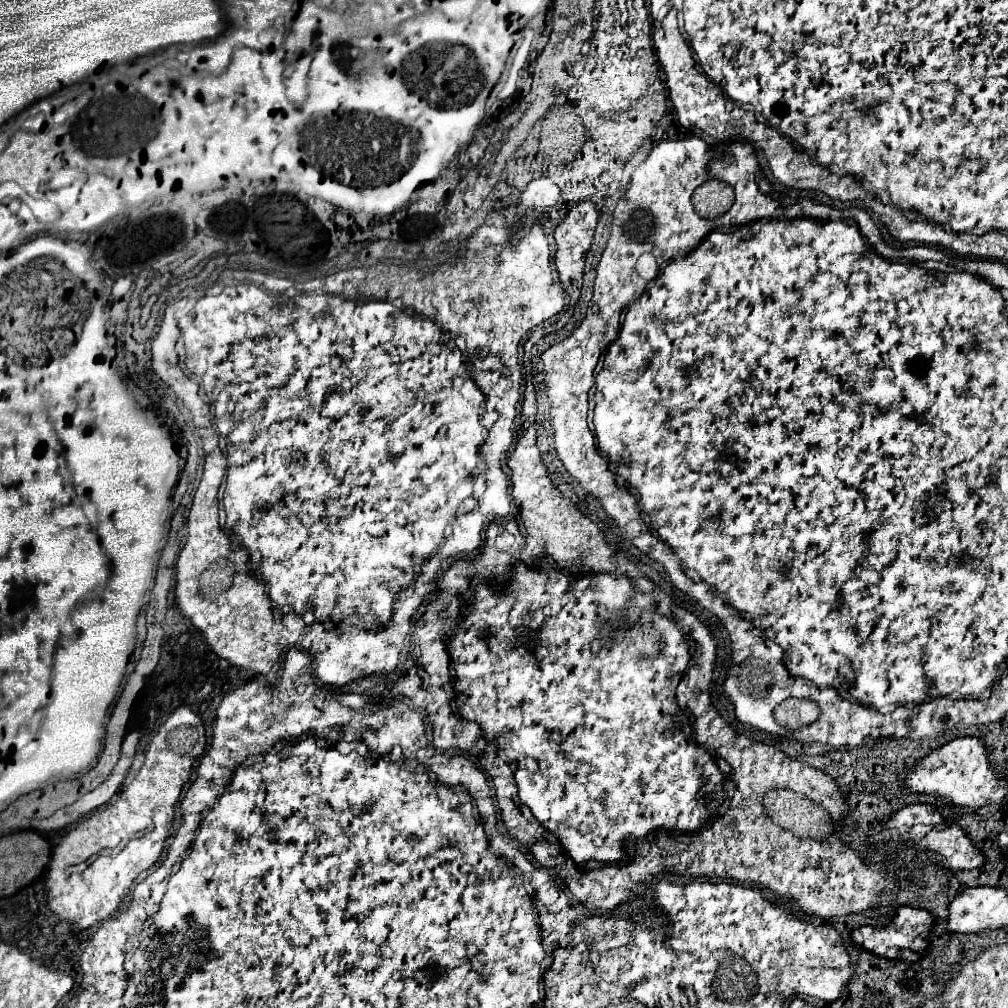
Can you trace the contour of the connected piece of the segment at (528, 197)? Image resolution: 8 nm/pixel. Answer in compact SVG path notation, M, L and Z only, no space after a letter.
M548 176L532 180L526 186L526 190L522 192L520 200L518 200L518 206L520 206L518 216L522 216L522 212L528 210L528 208L548 208L548 206L554 206L560 200L560 194L562 194L560 188Z

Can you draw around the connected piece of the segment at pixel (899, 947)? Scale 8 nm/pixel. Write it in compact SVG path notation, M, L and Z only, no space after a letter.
M898 906L894 908L894 916L892 922L886 926L858 926L850 932L852 944L858 948L864 948L868 952L874 952L878 956L884 958L902 958L902 960L918 960L926 954L928 950L928 936L930 936L930 926L932 926L934 918L926 912L926 910L918 910L918 908L910 908L910 906Z

